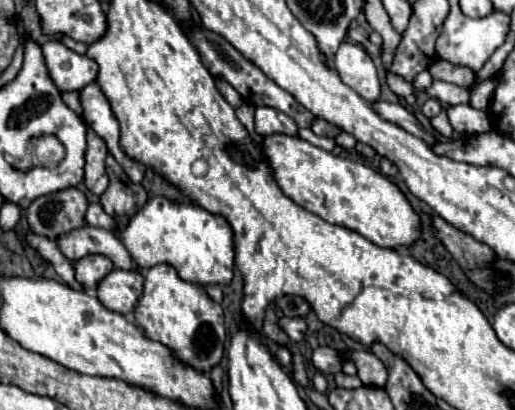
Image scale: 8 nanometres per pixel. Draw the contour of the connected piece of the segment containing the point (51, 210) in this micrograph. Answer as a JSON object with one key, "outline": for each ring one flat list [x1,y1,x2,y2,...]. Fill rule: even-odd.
{"outline":[[68,187,50,195,42,195,30,203,26,217,36,235,58,239,72,229,84,225,88,199,80,189]]}

